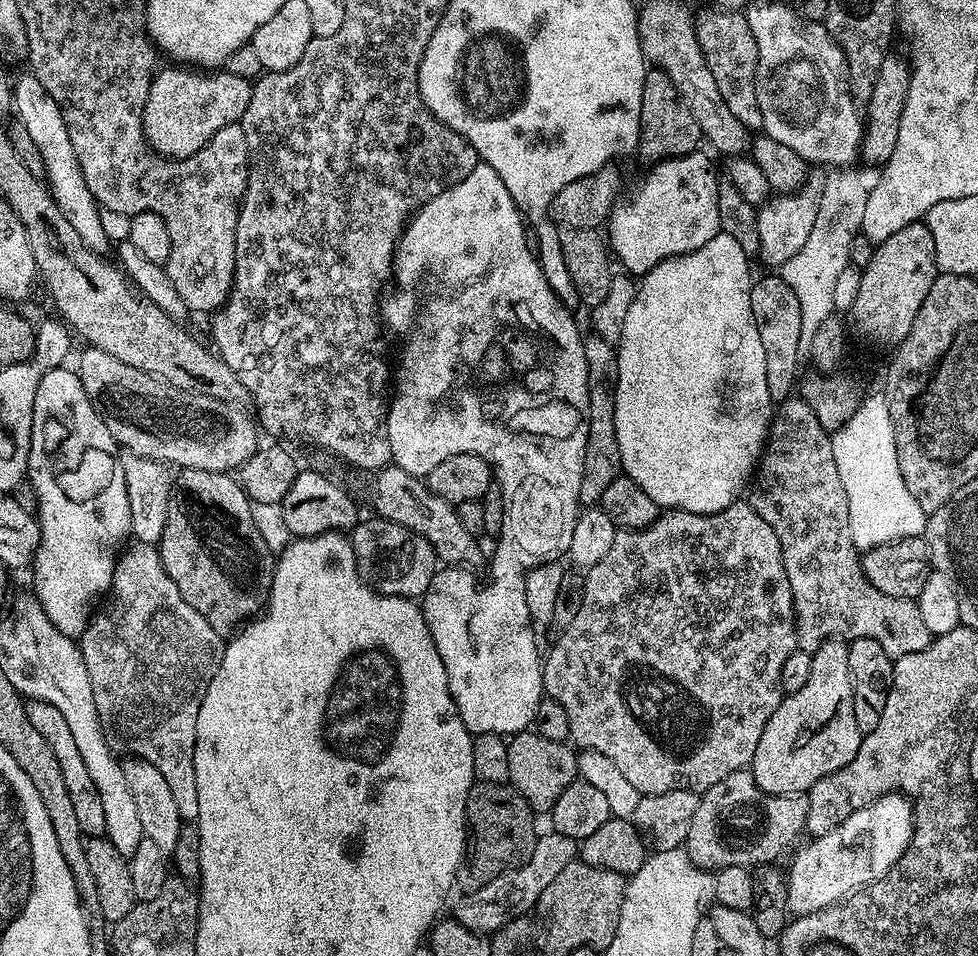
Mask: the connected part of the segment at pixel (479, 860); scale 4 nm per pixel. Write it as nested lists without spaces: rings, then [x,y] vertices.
[[[473,783],[468,792],[468,801],[464,807],[466,817],[466,851],[458,873],[459,887],[469,888],[469,893],[476,894],[487,889],[503,872],[515,873],[527,864],[534,854],[534,846],[538,839],[532,807],[508,784]]]

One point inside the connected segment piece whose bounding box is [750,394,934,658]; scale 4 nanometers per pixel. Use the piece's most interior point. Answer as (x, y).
(798, 490)

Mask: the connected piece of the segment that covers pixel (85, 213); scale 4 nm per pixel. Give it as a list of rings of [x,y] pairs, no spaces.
[[[25,74],[14,84],[14,112],[19,123],[26,126],[34,146],[38,146],[38,154],[42,154],[44,163],[43,179],[48,185],[58,210],[62,210],[62,218],[74,226],[78,238],[86,247],[97,254],[107,253],[108,232],[104,229],[104,220],[100,217],[101,205],[96,203],[90,194],[90,186],[86,186],[86,178],[82,174],[82,166],[78,162],[78,154],[74,154],[74,146],[70,142],[70,134],[66,130],[66,122],[62,118],[62,110],[50,94],[46,94],[46,86],[38,82],[38,78]]]

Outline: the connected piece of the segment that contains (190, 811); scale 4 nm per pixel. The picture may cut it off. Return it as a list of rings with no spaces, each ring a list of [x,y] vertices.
[[[132,542],[119,553],[112,586],[103,604],[104,612],[97,611],[88,621],[87,630],[78,637],[78,645],[86,674],[90,674],[94,706],[104,723],[104,731],[109,737],[117,736],[132,751],[129,753],[133,757],[158,766],[162,778],[166,778],[170,785],[174,802],[178,802],[181,821],[195,822],[198,818],[198,794],[194,742],[198,710],[210,686],[210,678],[214,678],[224,657],[225,637],[218,635],[214,626],[210,626],[210,622],[206,622],[206,618],[186,602],[186,598],[182,598],[178,586],[174,586],[174,578],[166,574],[160,561],[160,549],[154,544]]]

